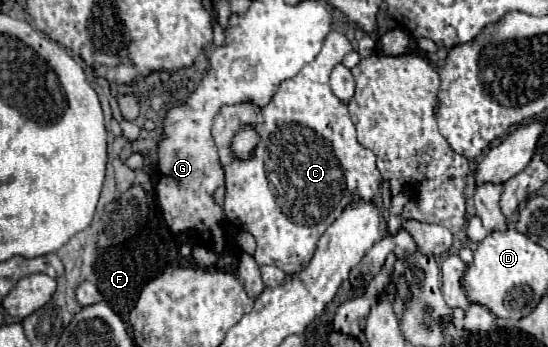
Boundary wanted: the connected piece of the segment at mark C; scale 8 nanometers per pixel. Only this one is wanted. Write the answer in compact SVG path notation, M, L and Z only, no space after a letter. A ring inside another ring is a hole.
M330 31L318 57L312 63L304 65L296 77L282 81L280 89L274 93L274 97L266 107L258 109L258 105L250 105L250 101L242 101L242 105L224 105L214 117L212 137L216 141L220 165L226 177L224 211L226 217L236 227L254 235L258 243L254 259L258 265L276 265L288 275L298 273L310 263L310 257L314 255L320 235L334 223L336 217L340 217L344 207L350 205L350 201L358 201L358 199L372 201L374 195L378 193L382 177L380 171L376 169L376 155L356 141L356 129L350 119L348 105L338 97L334 97L328 83L332 69L352 49L354 47L346 39L346 35L338 31ZM240 123L250 123L260 133L260 143L254 149L254 155L248 163L234 161L230 151L230 141L238 131ZM264 159L268 159L268 173L266 173ZM268 189L274 199L270 205L268 205Z

